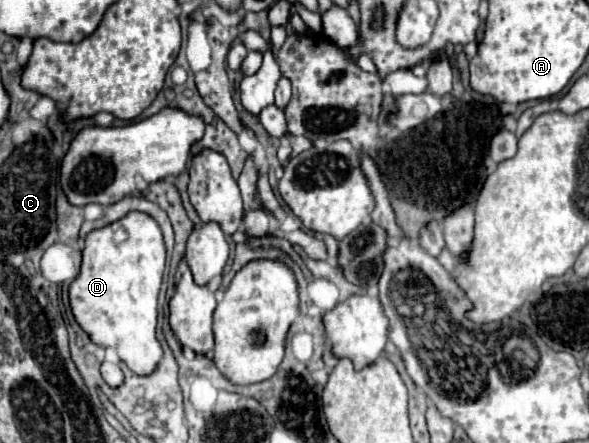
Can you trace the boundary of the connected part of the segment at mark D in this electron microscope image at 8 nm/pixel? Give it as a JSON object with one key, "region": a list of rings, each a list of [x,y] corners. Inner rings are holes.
{"region":[[[129,212],[125,218],[93,230],[85,238],[81,274],[69,288],[71,310],[77,324],[91,336],[99,346],[115,348],[117,356],[137,376],[149,376],[157,370],[163,360],[163,348],[157,340],[157,298],[161,290],[165,270],[165,242],[157,222],[143,212]]]}

